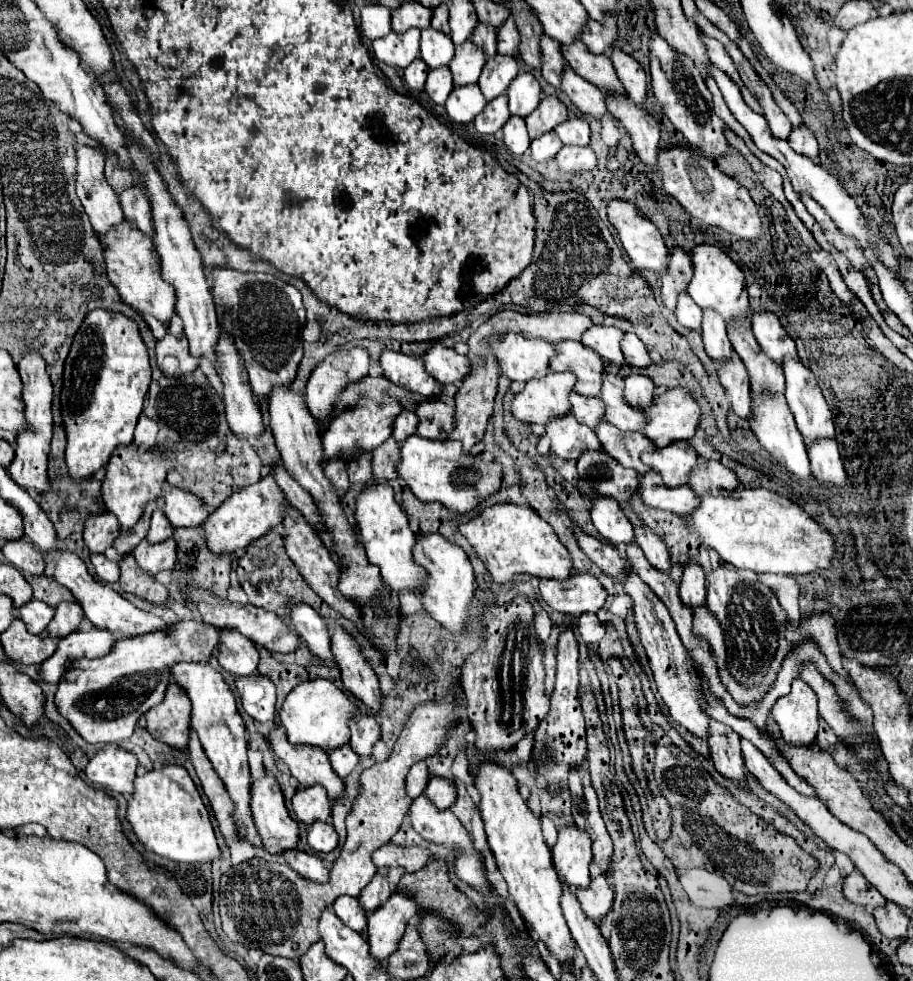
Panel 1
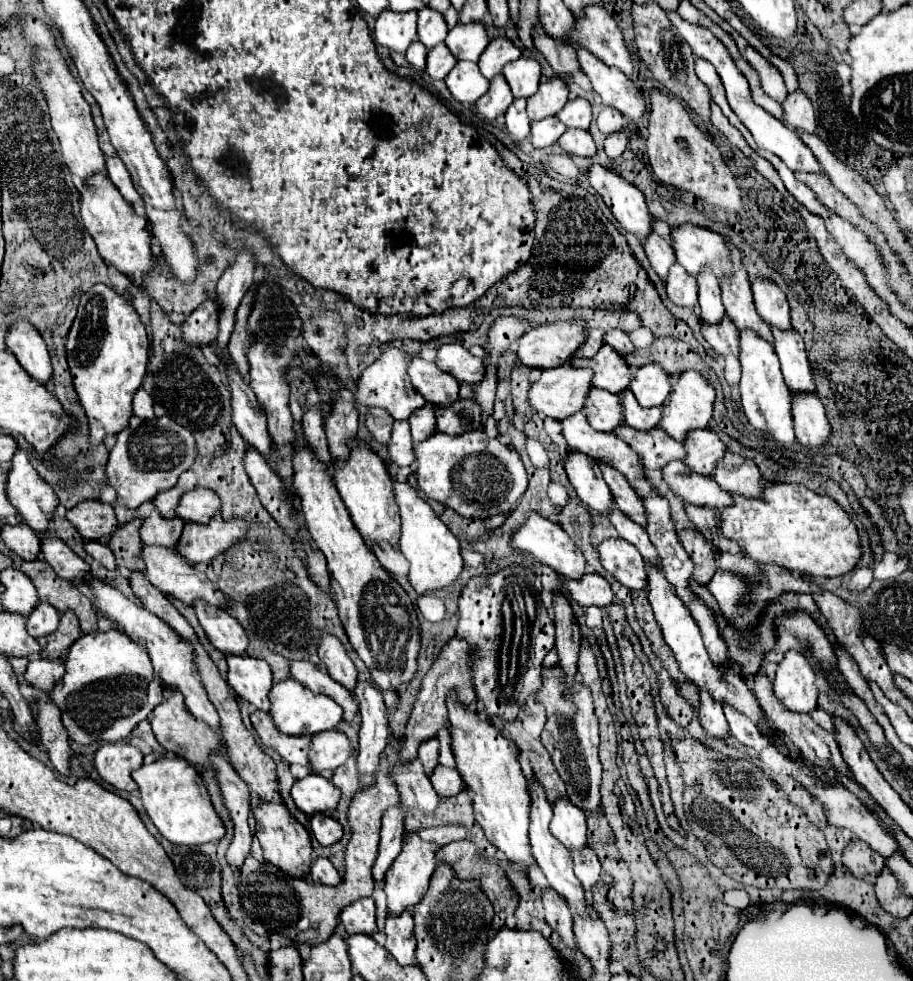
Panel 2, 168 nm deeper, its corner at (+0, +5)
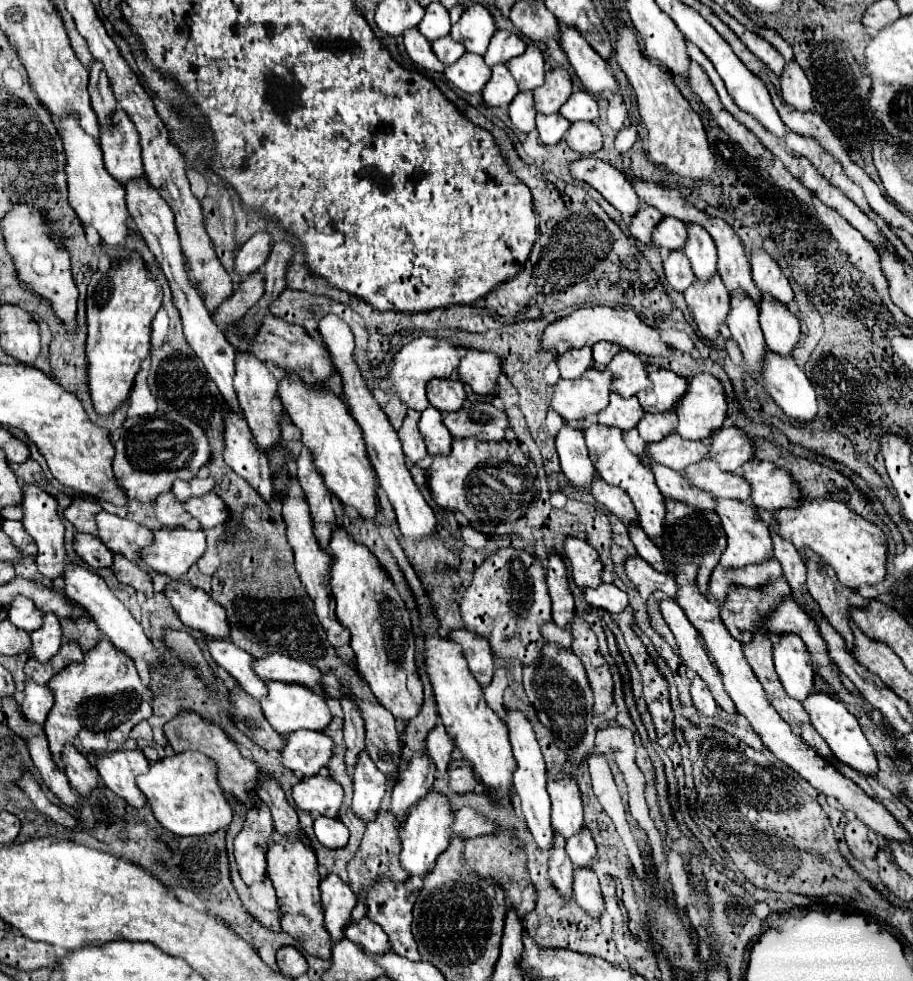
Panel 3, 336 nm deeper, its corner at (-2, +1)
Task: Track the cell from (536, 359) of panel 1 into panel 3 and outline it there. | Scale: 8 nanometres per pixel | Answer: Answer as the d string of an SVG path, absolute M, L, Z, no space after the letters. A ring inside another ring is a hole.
M590 306L572 312L570 316L564 316L556 322L552 322L540 340L540 346L548 352L554 352L556 356L562 354L562 346L566 344L568 348L582 348L582 346L594 346L596 342L606 340L620 344L626 350L636 350L646 356L660 356L668 352L668 344L664 344L658 336L658 330L650 328L648 324L642 322L642 318L634 310L624 310L624 308L608 308L608 306Z

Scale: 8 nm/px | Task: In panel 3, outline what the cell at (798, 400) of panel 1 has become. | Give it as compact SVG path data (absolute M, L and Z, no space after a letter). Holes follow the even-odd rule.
M764 296L760 306L760 326L766 344L774 354L782 358L794 354L802 332L800 332L800 320L796 318L796 314L790 312L790 308L784 308L780 306L778 300Z

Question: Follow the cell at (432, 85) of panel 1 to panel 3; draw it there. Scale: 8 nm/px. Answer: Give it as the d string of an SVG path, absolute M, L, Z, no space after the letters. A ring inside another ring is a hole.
M450 36L434 40L432 42L432 50L434 50L434 54L438 56L438 60L444 66L452 66L464 54L464 48L460 48L460 44L456 44Z

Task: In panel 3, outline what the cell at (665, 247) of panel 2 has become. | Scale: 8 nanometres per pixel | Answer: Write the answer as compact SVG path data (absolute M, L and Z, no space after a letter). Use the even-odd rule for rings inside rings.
M642 204L640 206L640 212L636 212L636 216L632 218L632 224L630 224L630 234L640 240L642 244L646 246L654 246L652 242L652 232L656 228L656 224L662 220L664 216L660 212L656 212L656 208L648 206L648 204Z

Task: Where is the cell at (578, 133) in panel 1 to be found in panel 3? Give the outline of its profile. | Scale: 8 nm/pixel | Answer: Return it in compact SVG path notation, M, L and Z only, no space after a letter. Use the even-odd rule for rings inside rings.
M580 90L574 92L560 108L560 116L568 122L598 122L598 104L588 92Z

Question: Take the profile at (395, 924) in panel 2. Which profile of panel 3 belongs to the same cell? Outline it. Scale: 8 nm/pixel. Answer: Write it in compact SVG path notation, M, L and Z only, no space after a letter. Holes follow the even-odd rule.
M382 880L380 884L376 884L364 896L366 898L366 906L368 906L368 918L372 918L372 922L376 922L376 924L386 928L386 934L388 934L392 950L396 954L408 958L408 960L420 960L418 946L416 946L416 940L414 940L412 930L410 930L410 926L412 926L412 908L414 908L416 896L418 896L418 890L414 890L412 882L392 884L388 880Z

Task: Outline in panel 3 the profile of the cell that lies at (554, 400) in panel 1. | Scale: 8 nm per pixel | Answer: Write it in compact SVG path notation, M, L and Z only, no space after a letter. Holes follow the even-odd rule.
M588 368L576 380L560 378L552 386L550 406L564 420L582 420L608 406L610 376L608 370Z

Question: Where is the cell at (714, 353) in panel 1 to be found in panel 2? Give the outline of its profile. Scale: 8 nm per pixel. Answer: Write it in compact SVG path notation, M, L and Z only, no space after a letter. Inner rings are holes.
M702 272L698 276L698 300L700 300L700 316L708 324L716 324L724 316L724 306L720 298L720 282L710 272Z

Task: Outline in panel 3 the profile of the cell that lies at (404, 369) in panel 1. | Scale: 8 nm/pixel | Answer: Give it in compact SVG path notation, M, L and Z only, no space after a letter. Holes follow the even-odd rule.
M450 378L430 380L428 388L426 388L426 396L428 396L430 406L434 406L440 412L460 410L466 400L466 392L464 392L462 382L450 380Z

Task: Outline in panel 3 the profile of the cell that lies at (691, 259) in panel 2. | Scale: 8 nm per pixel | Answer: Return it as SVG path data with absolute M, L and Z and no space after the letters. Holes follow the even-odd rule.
M664 218L656 226L654 236L656 236L656 244L660 248L666 248L670 252L684 250L686 240L688 240L688 228L684 224L680 224L680 220L676 220L676 218Z

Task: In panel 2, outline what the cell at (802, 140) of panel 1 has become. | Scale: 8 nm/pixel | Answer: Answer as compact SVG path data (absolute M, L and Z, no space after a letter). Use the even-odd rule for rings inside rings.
M796 88L794 92L788 92L788 96L786 96L782 106L784 106L786 124L790 128L802 128L806 132L814 132L816 130L814 108L810 104L810 98L800 88Z

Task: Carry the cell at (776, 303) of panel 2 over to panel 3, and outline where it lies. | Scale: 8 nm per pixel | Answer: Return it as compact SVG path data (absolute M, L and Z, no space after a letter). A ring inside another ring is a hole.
M756 250L750 254L752 264L752 278L762 294L780 300L780 304L790 304L794 300L794 292L790 288L788 278L782 274L776 260L766 254L764 250Z

